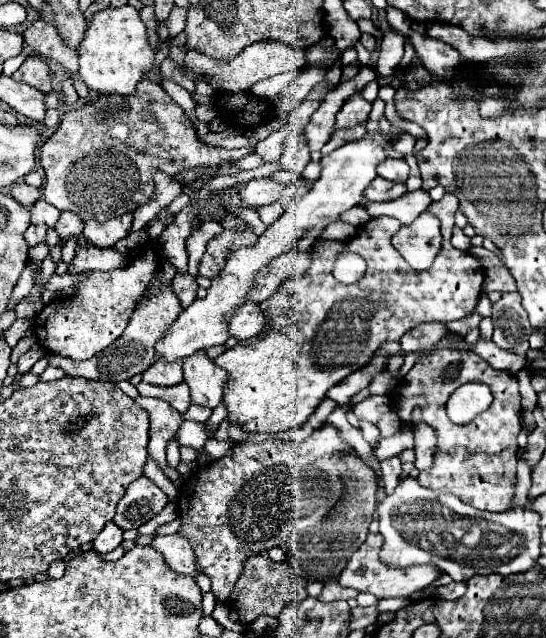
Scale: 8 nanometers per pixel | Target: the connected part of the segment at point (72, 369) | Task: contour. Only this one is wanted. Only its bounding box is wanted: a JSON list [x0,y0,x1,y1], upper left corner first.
[48,284,182,384]

